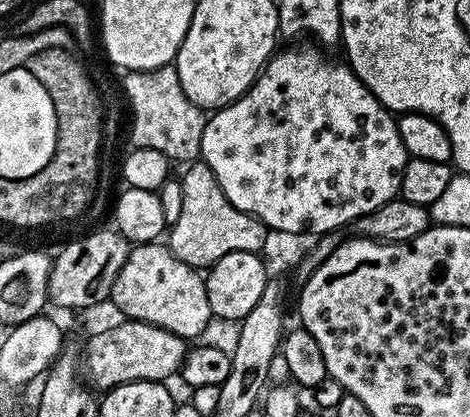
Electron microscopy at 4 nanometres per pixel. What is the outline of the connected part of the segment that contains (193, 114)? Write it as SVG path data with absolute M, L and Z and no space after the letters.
M173 66L158 68L152 72L127 72L124 75L123 92L131 103L131 112L135 117L131 120L131 144L136 148L152 148L161 150L172 162L195 162L201 156L201 134L205 130L208 117L204 109L198 108L181 90L181 78L177 78L177 70Z

